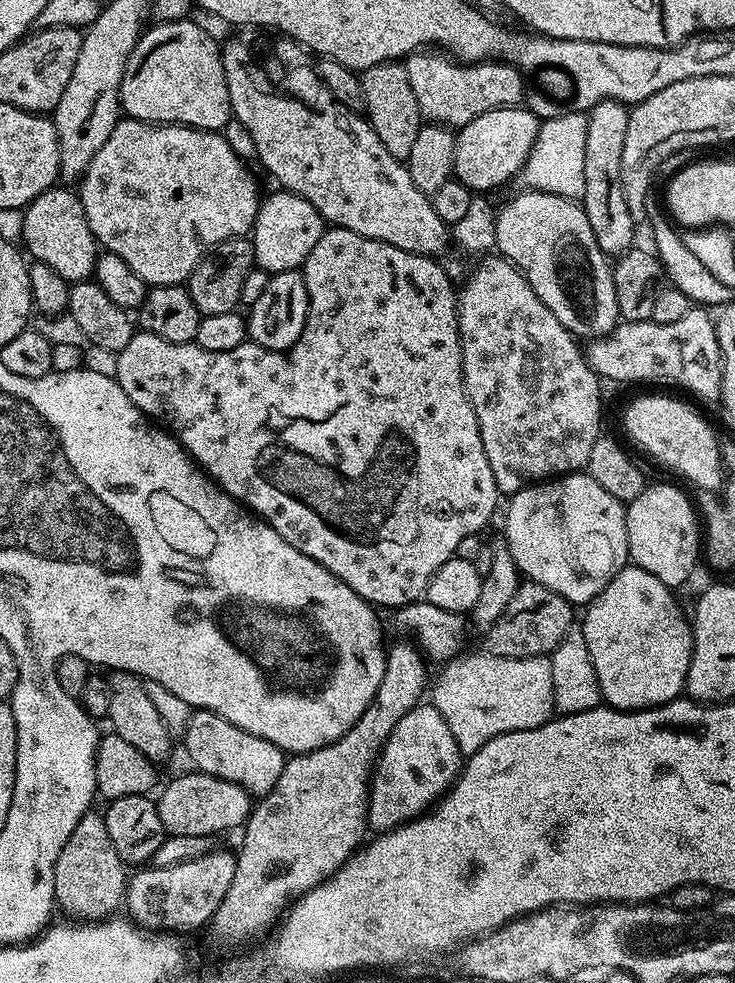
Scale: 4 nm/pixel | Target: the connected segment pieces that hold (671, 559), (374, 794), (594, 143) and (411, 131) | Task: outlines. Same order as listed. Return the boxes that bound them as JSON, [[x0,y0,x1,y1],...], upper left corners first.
[[626,483,702,590],[368,702,462,834],[582,100,637,258],[360,62,422,161]]

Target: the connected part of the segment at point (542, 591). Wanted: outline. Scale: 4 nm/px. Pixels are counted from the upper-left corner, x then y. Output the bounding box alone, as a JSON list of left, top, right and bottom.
[483,583,574,658]

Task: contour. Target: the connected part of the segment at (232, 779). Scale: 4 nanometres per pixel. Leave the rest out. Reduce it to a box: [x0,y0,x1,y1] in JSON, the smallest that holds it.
[182,711,286,798]

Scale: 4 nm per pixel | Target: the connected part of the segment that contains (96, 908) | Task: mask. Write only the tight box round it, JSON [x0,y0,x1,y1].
[54,810,126,922]

